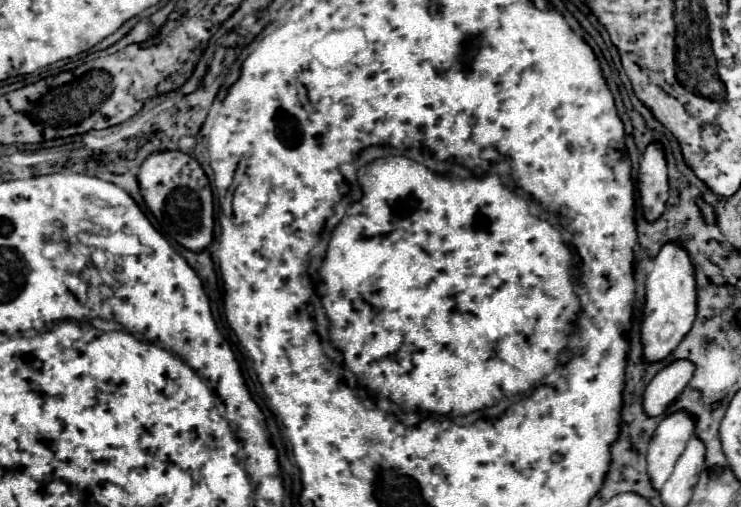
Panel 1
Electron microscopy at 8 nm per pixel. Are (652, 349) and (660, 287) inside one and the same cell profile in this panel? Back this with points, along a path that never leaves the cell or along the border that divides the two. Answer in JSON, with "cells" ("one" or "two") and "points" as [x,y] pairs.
{"cells":"one","points":[[654,340],[658,316]]}

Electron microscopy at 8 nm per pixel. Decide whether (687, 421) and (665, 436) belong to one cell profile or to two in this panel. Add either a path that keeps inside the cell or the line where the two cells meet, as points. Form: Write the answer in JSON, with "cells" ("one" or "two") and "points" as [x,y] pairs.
{"cells":"one","points":[[676,430]]}

